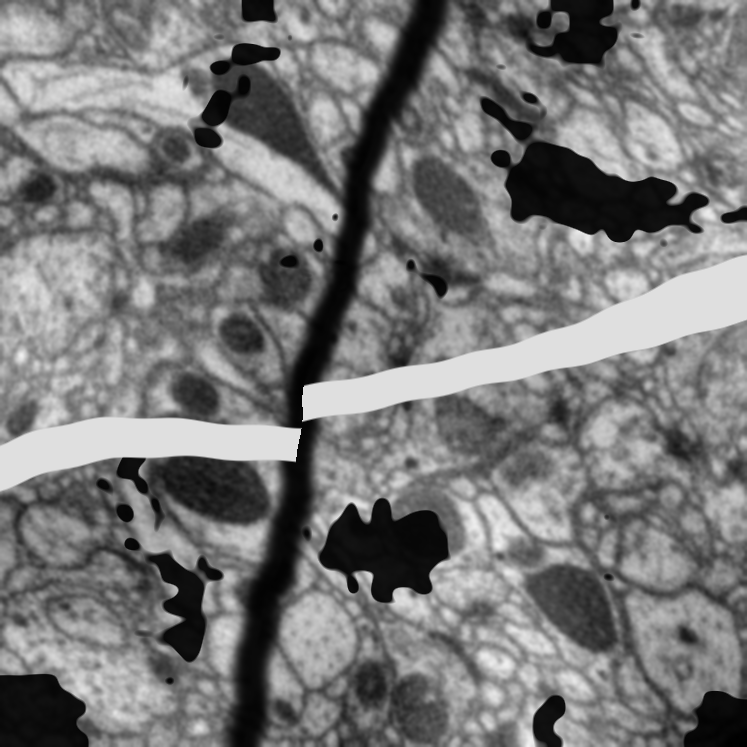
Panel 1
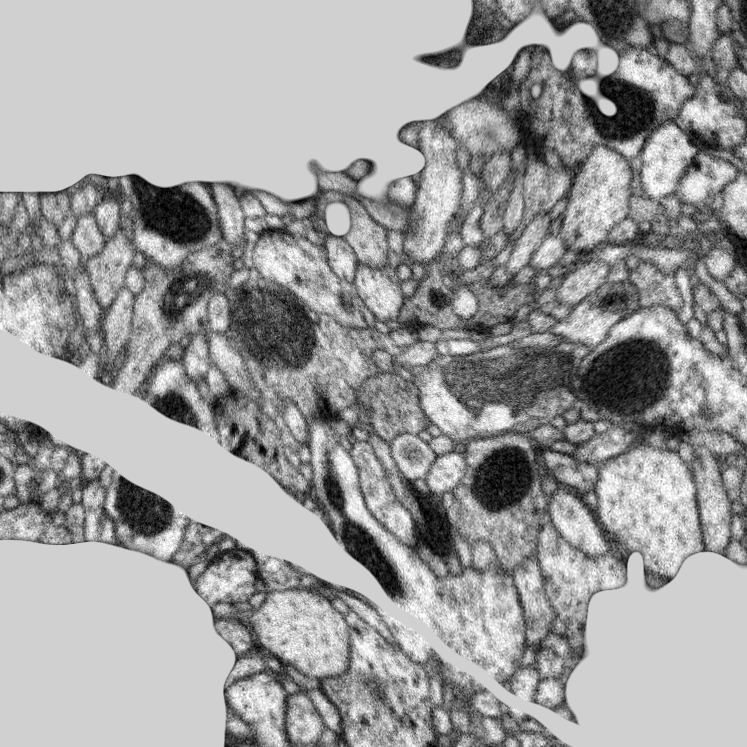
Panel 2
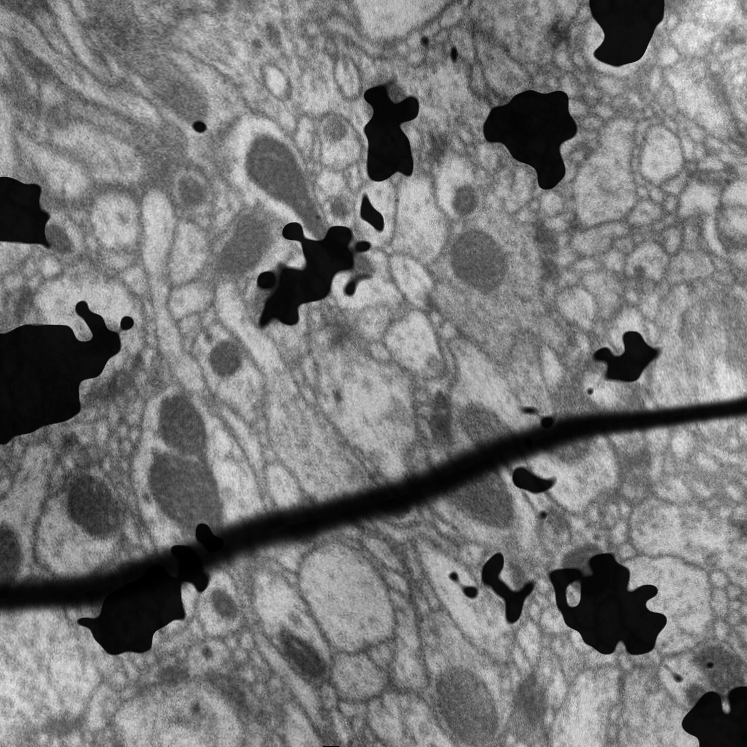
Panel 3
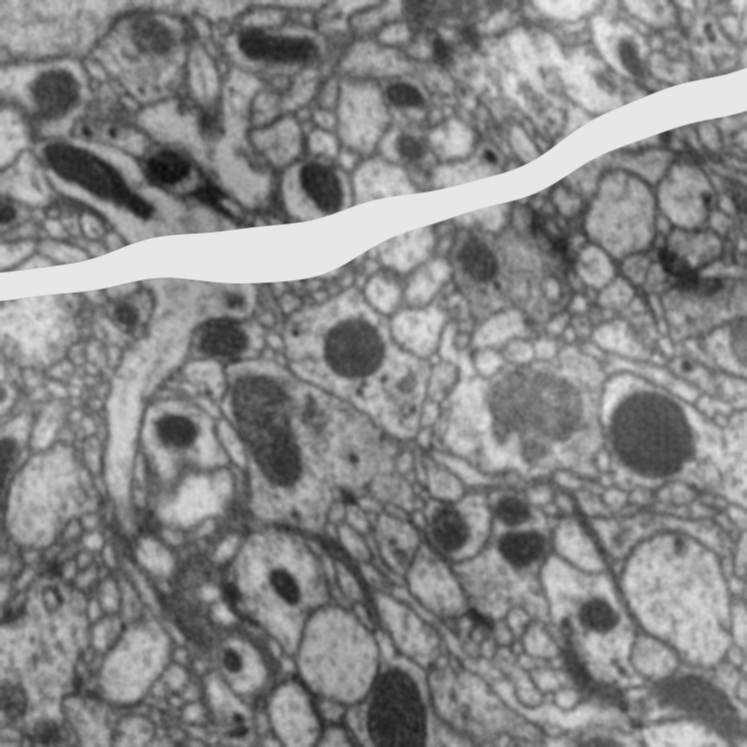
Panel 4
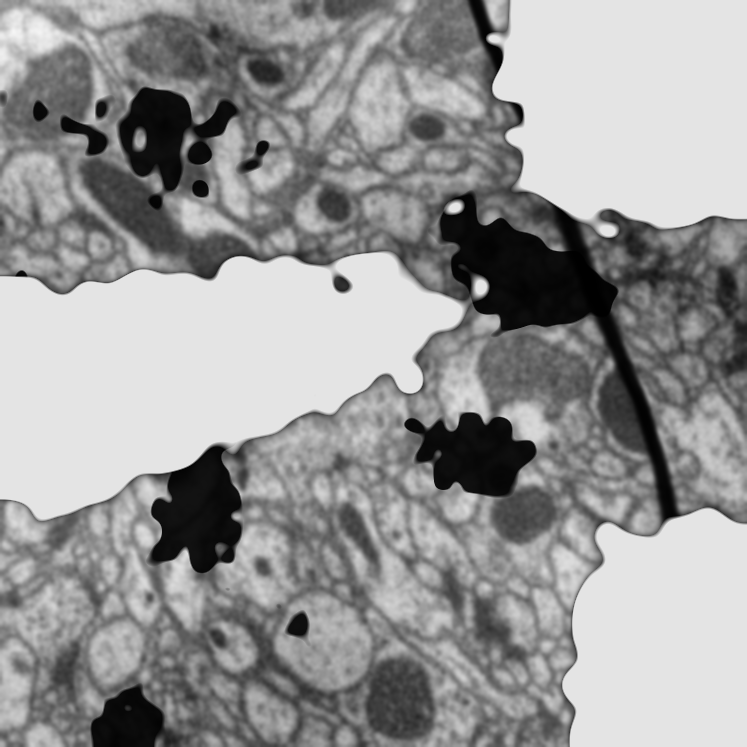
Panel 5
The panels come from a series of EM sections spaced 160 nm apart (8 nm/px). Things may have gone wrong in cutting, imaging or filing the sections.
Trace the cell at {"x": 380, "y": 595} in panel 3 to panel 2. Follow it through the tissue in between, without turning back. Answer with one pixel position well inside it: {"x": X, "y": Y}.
{"x": 299, "y": 624}

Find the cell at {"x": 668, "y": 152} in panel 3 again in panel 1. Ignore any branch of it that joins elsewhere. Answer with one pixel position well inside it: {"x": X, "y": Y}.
{"x": 655, "y": 147}

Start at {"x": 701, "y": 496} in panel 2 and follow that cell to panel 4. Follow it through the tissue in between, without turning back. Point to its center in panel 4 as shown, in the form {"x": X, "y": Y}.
{"x": 742, "y": 625}

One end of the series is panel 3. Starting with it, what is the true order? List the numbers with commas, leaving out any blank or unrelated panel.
3, 1, 4, 5, 2

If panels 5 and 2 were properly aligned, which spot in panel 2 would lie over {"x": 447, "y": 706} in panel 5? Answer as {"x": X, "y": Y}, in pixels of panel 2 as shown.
{"x": 422, "y": 714}

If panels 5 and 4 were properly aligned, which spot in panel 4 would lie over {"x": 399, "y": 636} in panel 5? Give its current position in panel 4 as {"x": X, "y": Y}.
{"x": 396, "y": 657}

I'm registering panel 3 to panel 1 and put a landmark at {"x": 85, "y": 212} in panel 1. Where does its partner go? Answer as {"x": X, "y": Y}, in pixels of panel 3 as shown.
{"x": 93, "y": 266}

